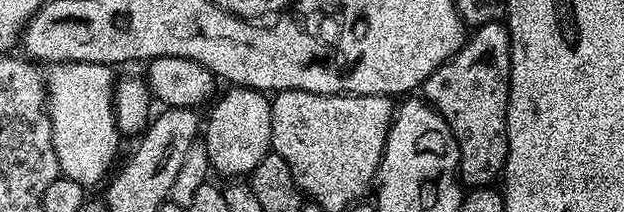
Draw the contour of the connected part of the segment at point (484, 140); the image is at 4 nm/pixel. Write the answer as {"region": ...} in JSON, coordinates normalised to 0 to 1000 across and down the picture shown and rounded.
{"region":[[[803,94],[779,99],[748,170],[747,208],[673,406],[673,439],[718,580],[734,679],[734,807],[753,882],[785,882],[800,849],[814,731],[814,467],[817,462],[817,151]]]}

